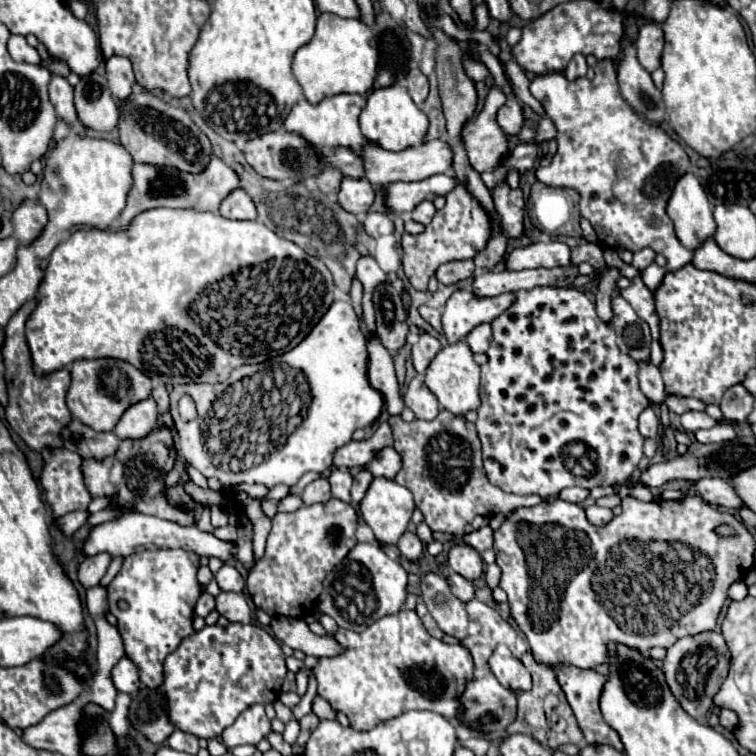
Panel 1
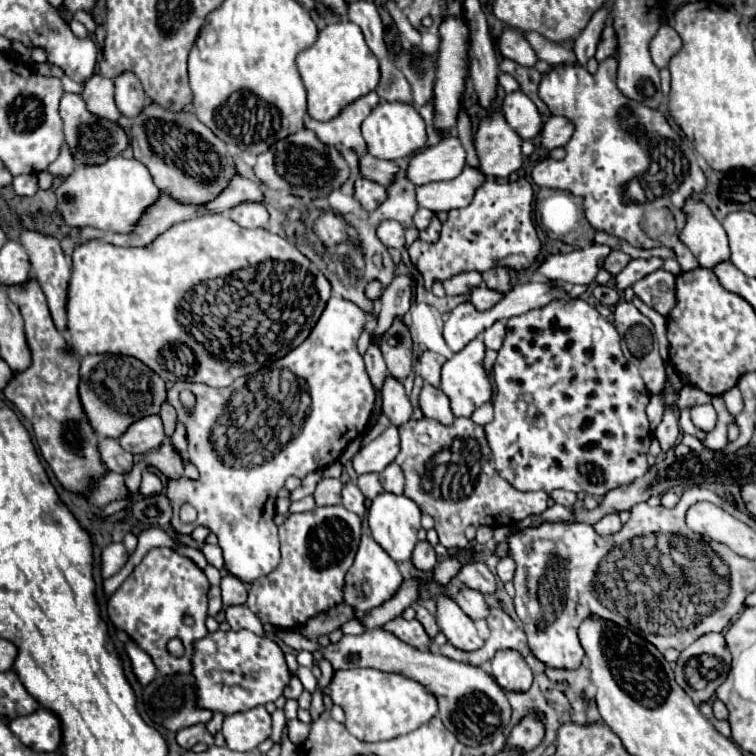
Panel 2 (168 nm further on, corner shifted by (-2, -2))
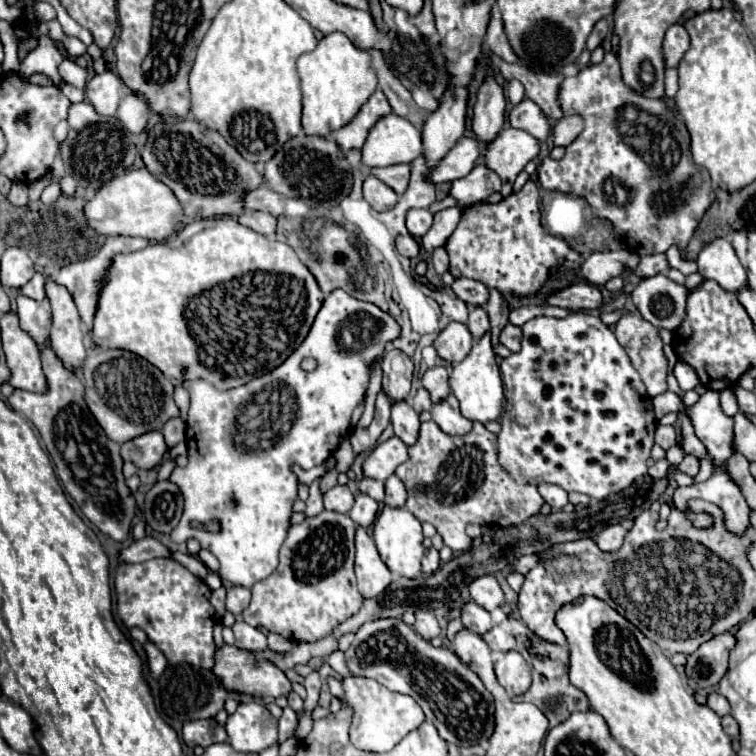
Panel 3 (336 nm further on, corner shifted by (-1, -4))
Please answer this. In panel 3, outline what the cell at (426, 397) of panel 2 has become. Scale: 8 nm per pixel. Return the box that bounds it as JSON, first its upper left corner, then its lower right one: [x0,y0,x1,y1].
[431,395,473,435]

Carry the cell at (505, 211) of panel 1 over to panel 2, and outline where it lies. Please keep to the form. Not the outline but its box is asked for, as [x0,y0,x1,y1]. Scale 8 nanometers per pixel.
[408,177,542,289]

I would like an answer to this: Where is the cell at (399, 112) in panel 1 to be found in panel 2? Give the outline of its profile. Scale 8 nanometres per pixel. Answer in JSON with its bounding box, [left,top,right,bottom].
[362,101,426,159]

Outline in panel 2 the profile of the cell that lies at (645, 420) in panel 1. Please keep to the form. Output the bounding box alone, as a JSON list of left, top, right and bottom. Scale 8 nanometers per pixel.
[648,393,666,431]

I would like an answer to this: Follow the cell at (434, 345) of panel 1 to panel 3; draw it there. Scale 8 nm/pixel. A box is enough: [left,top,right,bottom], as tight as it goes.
[421,367,449,401]

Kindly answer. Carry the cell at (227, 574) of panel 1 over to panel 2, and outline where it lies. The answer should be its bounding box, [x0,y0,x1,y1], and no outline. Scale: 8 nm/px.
[222,575,248,607]

